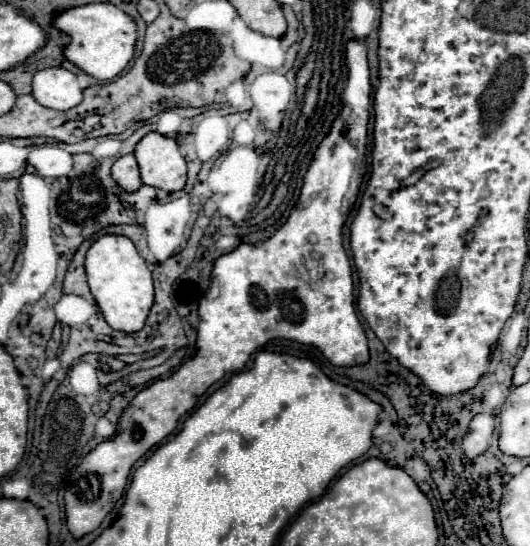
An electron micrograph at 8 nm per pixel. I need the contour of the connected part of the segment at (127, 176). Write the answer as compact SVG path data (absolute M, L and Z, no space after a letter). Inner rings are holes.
M124 154L124 156L116 158L116 162L112 166L112 178L126 192L134 192L134 190L138 190L142 186L140 174L138 174L138 162L136 162L134 154Z

